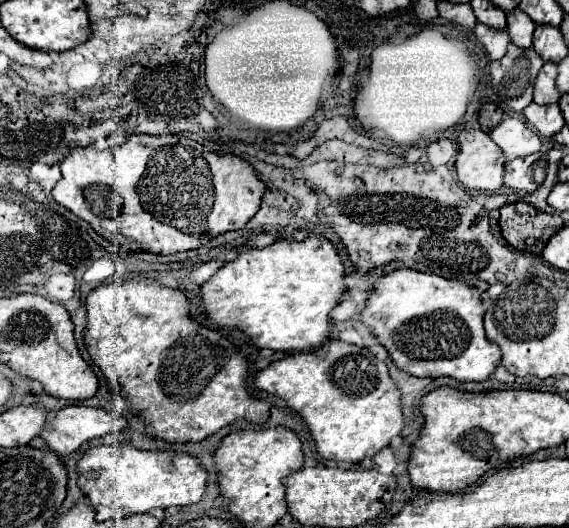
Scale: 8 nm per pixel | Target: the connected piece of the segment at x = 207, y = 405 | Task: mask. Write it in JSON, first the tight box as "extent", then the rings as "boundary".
{"extent":[83,278,269,444],"boundary":[[[131,278],[101,284],[91,290],[85,298],[85,308],[87,328],[83,340],[87,352],[105,374],[115,402],[119,402],[121,408],[129,408],[145,422],[145,434],[149,438],[171,444],[201,442],[235,420],[247,420],[253,424],[265,424],[269,420],[269,402],[255,400],[247,392],[245,356],[233,348],[229,338],[219,330],[209,330],[191,322],[189,300],[181,290],[167,288],[149,278]]]}

